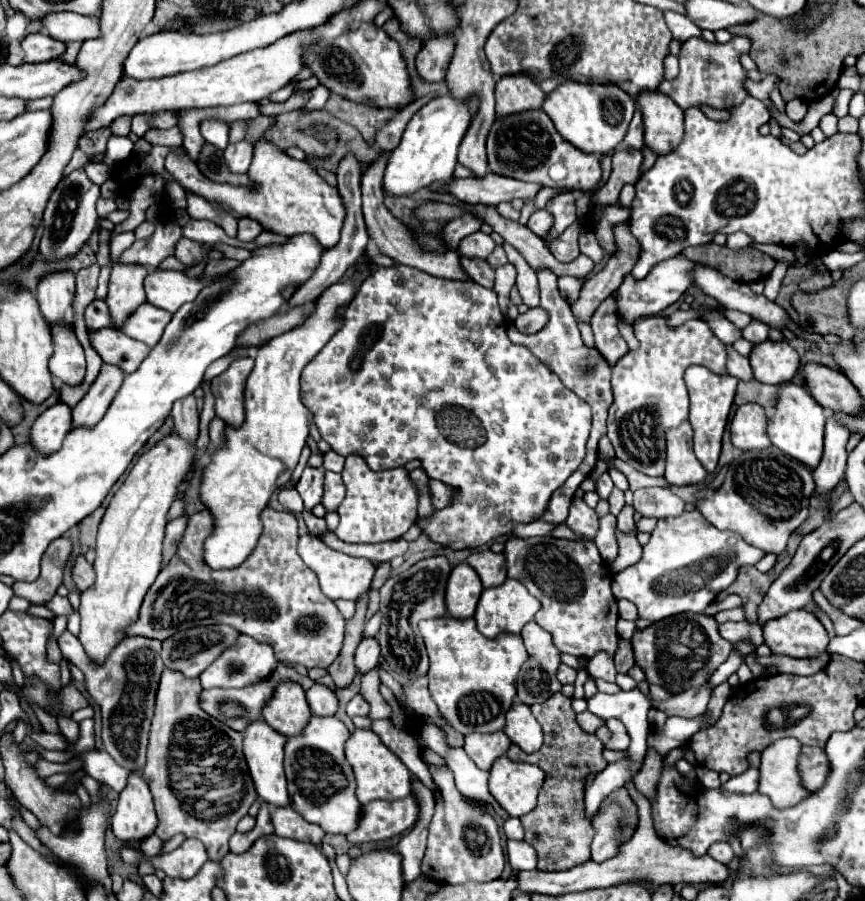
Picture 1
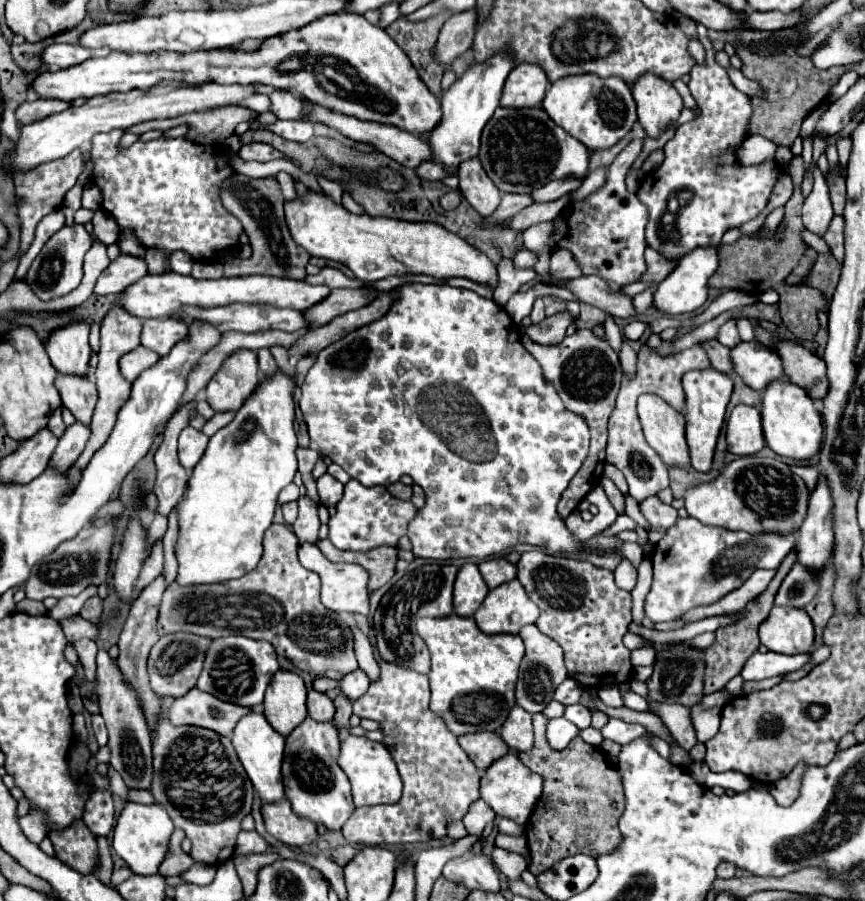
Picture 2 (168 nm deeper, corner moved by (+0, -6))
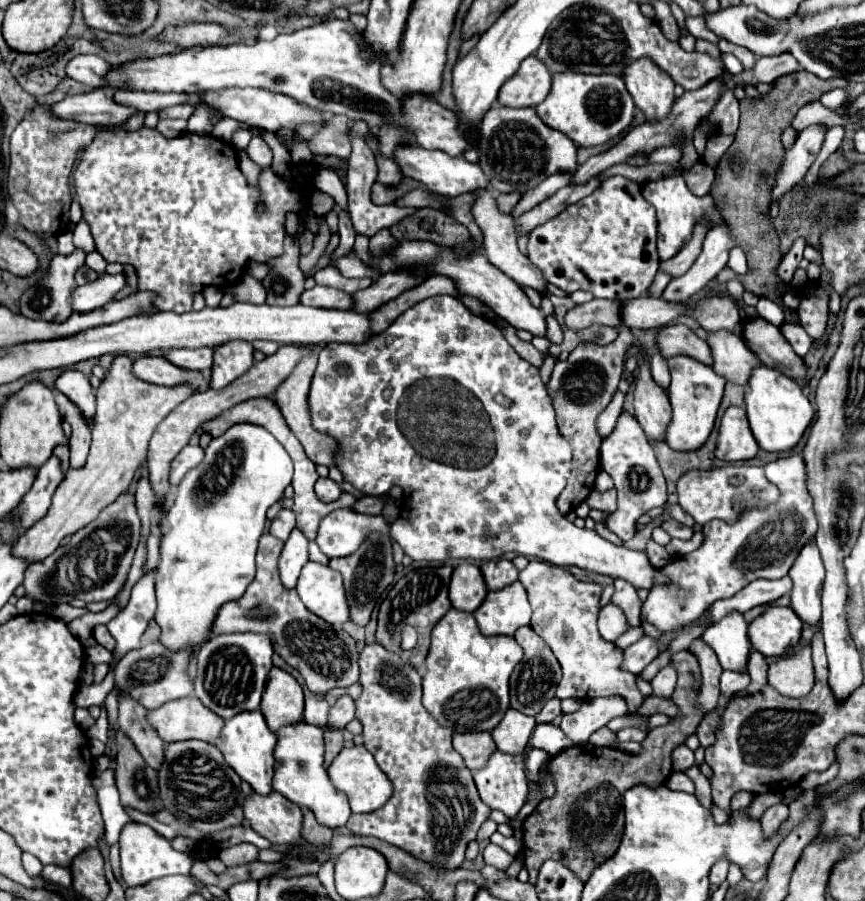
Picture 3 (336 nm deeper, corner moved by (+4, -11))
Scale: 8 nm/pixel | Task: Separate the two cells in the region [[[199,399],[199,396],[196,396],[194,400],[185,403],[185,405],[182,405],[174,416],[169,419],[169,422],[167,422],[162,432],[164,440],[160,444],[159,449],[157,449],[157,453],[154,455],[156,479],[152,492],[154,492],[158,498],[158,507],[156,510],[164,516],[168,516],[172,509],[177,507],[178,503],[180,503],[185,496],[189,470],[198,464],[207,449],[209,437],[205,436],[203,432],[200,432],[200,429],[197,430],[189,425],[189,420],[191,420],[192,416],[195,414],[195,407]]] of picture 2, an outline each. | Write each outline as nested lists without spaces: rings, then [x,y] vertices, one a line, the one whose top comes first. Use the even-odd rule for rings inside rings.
[[[196,396],[194,400],[185,403],[169,419],[162,432],[164,440],[154,455],[156,479],[152,492],[158,498],[156,510],[164,516],[168,516],[172,509],[177,507],[187,491],[189,470],[179,461],[178,436],[184,426],[190,424],[189,420],[195,414],[199,399],[199,396]]]
[[[187,425],[180,431],[178,436],[179,461],[186,470],[191,470],[198,464],[205,453],[209,437],[205,436],[200,429]]]

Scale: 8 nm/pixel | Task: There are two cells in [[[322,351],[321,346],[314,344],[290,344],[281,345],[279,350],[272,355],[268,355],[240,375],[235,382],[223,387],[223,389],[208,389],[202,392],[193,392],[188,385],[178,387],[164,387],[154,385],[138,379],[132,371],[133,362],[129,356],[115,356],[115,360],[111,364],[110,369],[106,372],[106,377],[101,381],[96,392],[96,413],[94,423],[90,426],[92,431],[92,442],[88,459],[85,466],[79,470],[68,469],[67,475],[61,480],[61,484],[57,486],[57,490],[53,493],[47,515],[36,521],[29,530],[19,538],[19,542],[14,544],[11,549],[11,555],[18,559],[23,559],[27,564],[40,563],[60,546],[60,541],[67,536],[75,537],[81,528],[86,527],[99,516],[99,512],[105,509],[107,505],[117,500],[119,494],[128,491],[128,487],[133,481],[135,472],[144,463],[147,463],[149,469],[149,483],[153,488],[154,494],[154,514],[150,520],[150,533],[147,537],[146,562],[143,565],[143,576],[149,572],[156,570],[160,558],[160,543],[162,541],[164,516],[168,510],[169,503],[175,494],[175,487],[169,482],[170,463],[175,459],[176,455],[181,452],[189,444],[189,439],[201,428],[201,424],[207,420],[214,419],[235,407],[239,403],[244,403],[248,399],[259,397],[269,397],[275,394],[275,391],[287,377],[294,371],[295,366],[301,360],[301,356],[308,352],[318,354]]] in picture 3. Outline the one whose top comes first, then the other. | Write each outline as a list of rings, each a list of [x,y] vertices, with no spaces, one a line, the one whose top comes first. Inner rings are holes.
[[[314,344],[281,345],[274,354],[268,355],[262,361],[254,362],[254,365],[244,375],[240,375],[238,379],[235,379],[235,382],[227,385],[227,387],[219,390],[208,389],[207,391],[194,392],[194,395],[190,395],[187,400],[183,400],[183,403],[175,407],[175,410],[171,411],[171,414],[167,415],[167,418],[159,423],[150,439],[147,458],[148,479],[154,494],[154,514],[151,516],[150,533],[146,542],[147,556],[143,565],[143,576],[156,570],[159,563],[164,516],[175,494],[175,487],[172,487],[169,482],[170,463],[181,452],[181,449],[184,449],[189,444],[189,439],[191,439],[193,433],[196,433],[199,427],[201,428],[201,424],[206,423],[207,420],[218,417],[223,411],[227,411],[227,409],[231,409],[231,407],[235,407],[239,403],[244,403],[248,399],[272,398],[277,387],[289,377],[291,371],[294,371],[302,355],[308,352],[318,354],[321,351],[321,346],[314,346]]]
[[[115,356],[110,369],[106,372],[106,377],[95,390],[96,413],[94,423],[90,426],[92,442],[85,466],[79,470],[68,469],[67,475],[53,493],[47,515],[36,521],[22,538],[19,538],[19,542],[12,546],[11,555],[14,557],[23,559],[27,564],[40,563],[58,549],[64,537],[75,537],[81,528],[99,516],[100,511],[116,501],[119,494],[128,491],[135,472],[147,463],[150,439],[159,423],[163,422],[175,407],[183,403],[183,400],[194,395],[192,389],[185,384],[178,387],[164,387],[138,379],[132,371],[132,366],[133,362],[129,356]]]

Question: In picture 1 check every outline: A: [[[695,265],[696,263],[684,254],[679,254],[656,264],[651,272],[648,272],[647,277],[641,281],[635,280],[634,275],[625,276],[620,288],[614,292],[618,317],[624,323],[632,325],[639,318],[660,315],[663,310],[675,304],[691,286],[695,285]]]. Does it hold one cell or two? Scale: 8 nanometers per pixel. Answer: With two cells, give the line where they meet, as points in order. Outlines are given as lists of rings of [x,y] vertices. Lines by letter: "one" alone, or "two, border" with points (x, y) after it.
A: one

